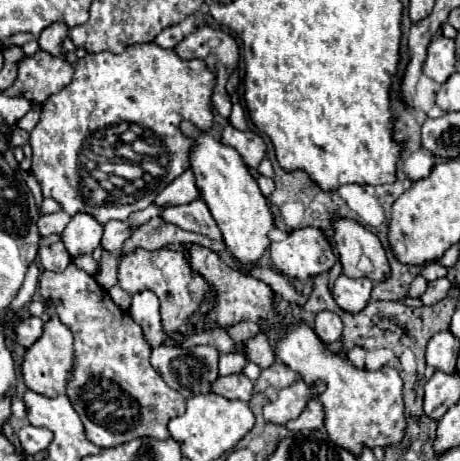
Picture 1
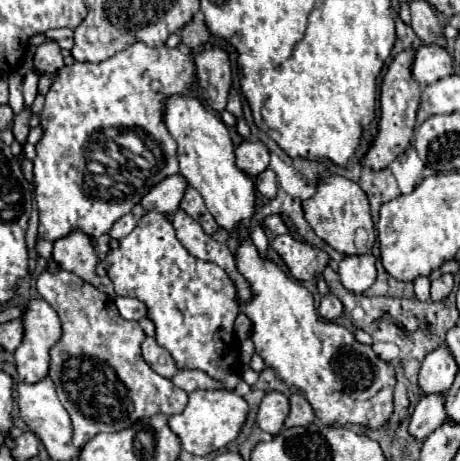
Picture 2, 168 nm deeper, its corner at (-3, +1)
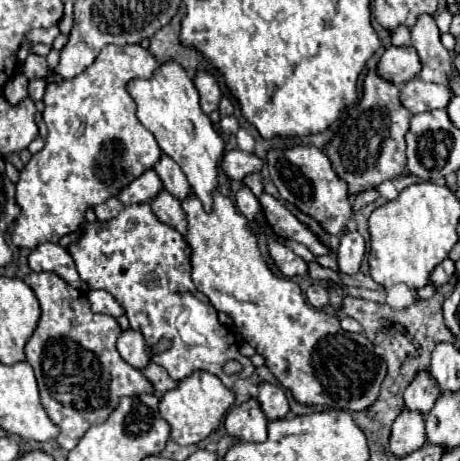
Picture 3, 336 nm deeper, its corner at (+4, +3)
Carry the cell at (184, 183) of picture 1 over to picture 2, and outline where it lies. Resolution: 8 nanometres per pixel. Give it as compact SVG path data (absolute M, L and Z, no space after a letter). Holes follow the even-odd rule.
M170 175L156 183L142 199L140 205L144 211L158 211L158 213L174 213L180 205L180 199L184 197L186 179L178 175Z

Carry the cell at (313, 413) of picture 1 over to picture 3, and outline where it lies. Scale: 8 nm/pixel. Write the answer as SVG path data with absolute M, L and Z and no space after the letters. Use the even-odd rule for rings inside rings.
M263 383L259 387L259 403L261 403L261 409L265 413L265 417L269 421L277 421L281 417L285 417L289 413L289 401L287 401L287 395L281 387L277 385L271 385L271 383Z

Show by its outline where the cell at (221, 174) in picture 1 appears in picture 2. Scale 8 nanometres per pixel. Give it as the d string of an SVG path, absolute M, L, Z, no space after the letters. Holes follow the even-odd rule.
M186 93L164 97L162 121L178 145L176 155L180 161L180 175L188 181L188 185L198 189L216 223L226 231L234 231L240 221L248 221L254 215L256 205L254 183L244 171L236 167L230 131L222 119L206 111L196 95Z

